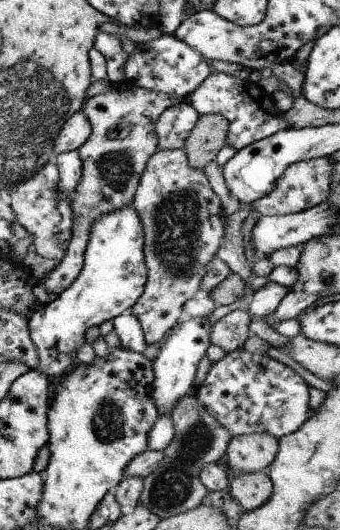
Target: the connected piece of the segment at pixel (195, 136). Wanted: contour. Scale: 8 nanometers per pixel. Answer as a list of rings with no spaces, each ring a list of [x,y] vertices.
[[[221,114],[200,115],[185,142],[190,166],[204,169],[227,143],[229,122]]]

